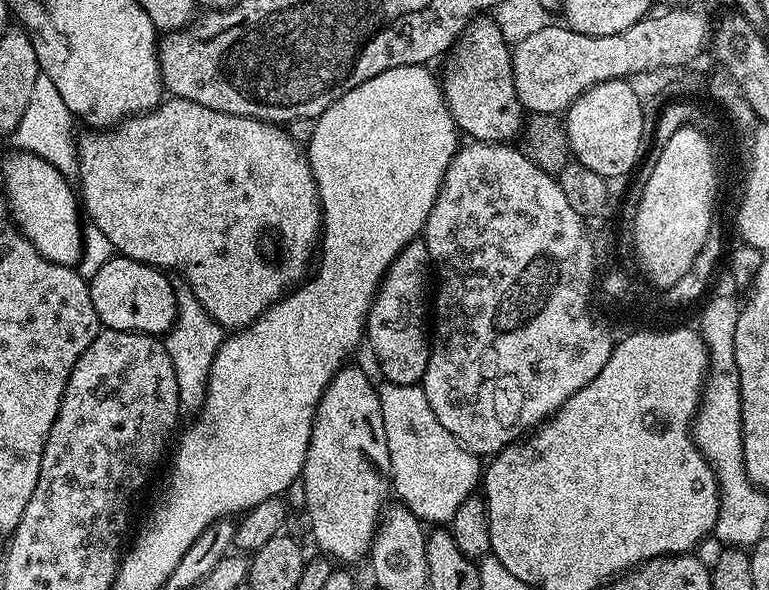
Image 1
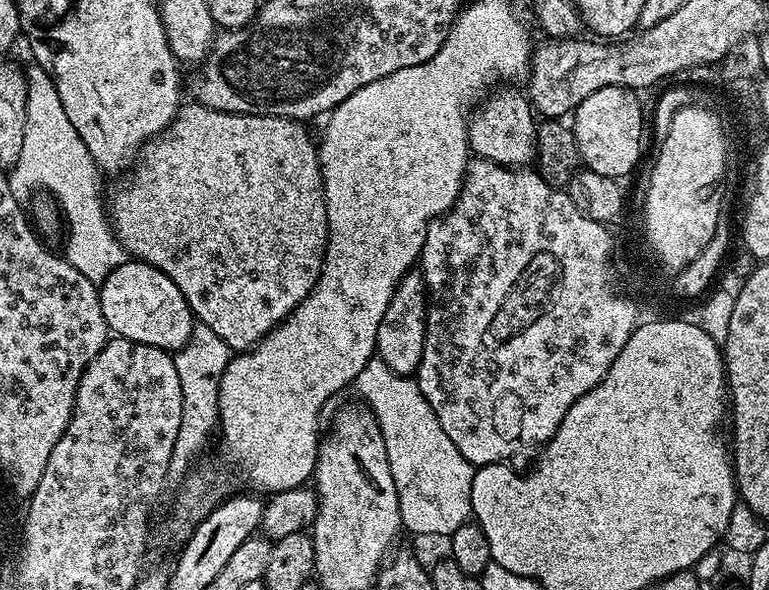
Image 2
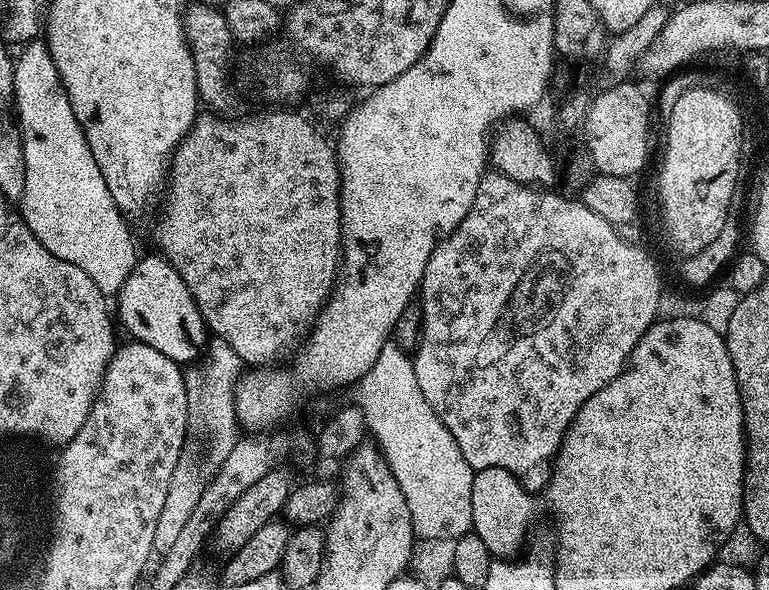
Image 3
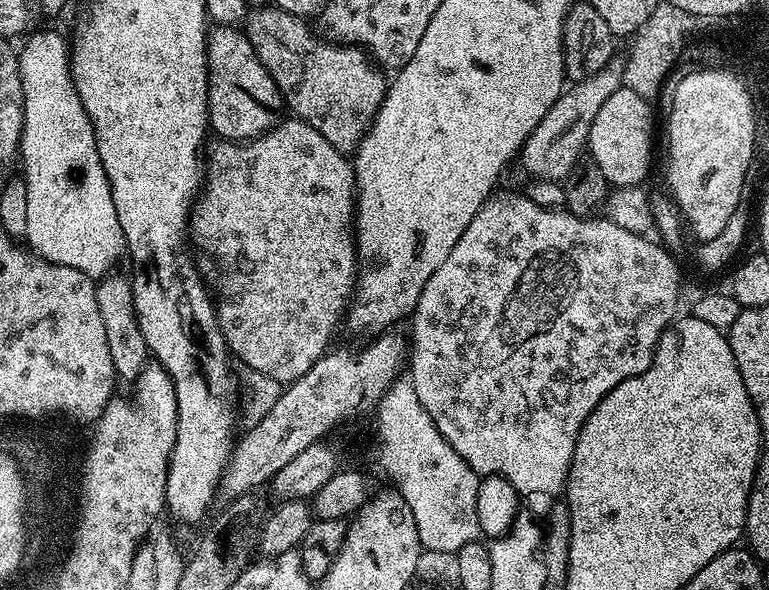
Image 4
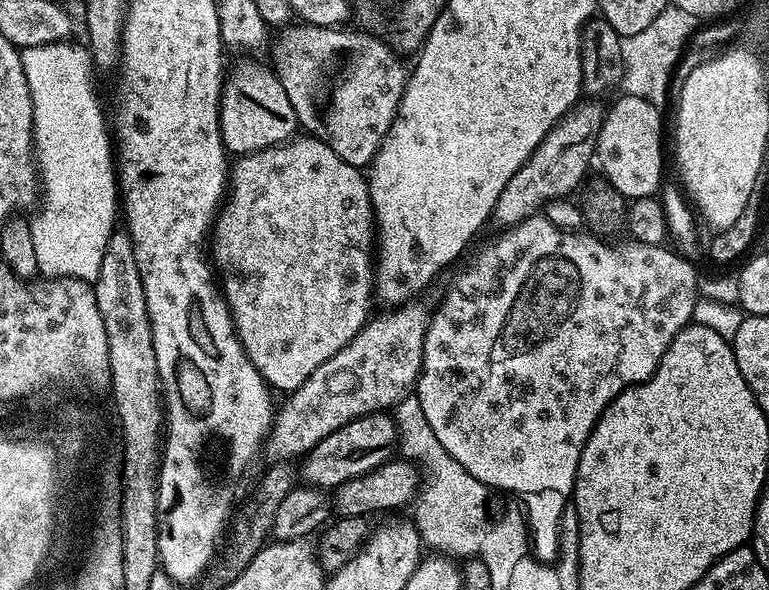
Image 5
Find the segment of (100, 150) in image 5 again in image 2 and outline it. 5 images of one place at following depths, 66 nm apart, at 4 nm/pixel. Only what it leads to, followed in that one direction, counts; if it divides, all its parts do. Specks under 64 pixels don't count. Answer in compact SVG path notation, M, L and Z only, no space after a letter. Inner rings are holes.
M32 66L26 75L26 139L14 169L15 183L24 188L45 188L44 192L58 205L66 232L68 228L68 237L62 247L64 259L78 270L78 274L86 274L86 278L94 282L103 282L115 268L124 264L126 253L112 229L105 197L104 200L100 197L102 172L96 167L90 150L86 150L86 142L78 138L78 130L74 130L62 107L62 98L58 98L51 74L42 67Z

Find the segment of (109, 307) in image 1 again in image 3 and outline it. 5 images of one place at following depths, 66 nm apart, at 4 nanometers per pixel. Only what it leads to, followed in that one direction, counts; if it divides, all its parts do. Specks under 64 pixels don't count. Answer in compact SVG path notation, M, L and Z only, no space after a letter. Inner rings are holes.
M155 255L137 259L115 297L114 308L120 311L120 320L125 330L132 332L133 341L154 346L175 364L188 366L201 359L210 333L186 282L182 282L182 274L163 255Z

